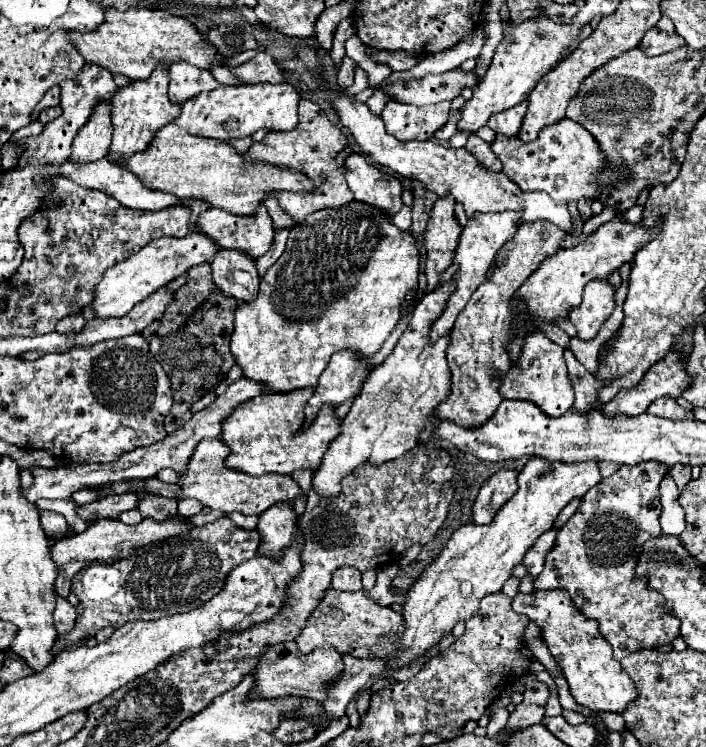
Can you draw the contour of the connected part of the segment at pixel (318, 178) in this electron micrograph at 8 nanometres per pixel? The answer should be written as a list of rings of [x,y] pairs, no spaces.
[[[300,100],[298,106],[298,126],[290,132],[268,132],[264,140],[256,142],[250,146],[250,150],[244,154],[244,160],[258,160],[274,166],[284,166],[284,168],[296,168],[298,172],[304,172],[308,180],[312,180],[312,186],[316,192],[280,192],[276,198],[282,210],[296,222],[302,222],[308,214],[318,212],[322,208],[338,208],[348,202],[352,202],[352,190],[348,188],[344,180],[344,170],[342,166],[334,164],[334,156],[346,148],[346,136],[328,120],[326,112],[310,102],[310,100]]]

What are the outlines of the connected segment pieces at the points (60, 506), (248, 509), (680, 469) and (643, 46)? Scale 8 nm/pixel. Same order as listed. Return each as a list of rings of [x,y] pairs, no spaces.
[[[60,498],[60,500],[38,500],[36,502],[38,508],[44,508],[44,510],[54,510],[62,516],[66,516],[68,524],[76,524],[76,530],[74,532],[84,532],[86,530],[86,524],[84,520],[78,516],[78,504],[72,500],[72,498]]]
[[[202,440],[192,458],[186,464],[186,470],[178,474],[178,498],[196,498],[204,506],[220,512],[240,512],[244,516],[254,516],[264,512],[276,502],[292,502],[300,496],[298,484],[286,474],[264,474],[264,476],[248,476],[230,468],[224,468],[224,458],[230,454],[228,446],[222,440]]]
[[[672,466],[670,468],[670,476],[678,484],[678,488],[684,488],[686,482],[690,480],[690,468],[688,466]]]
[[[650,28],[650,32],[646,32],[644,40],[640,42],[638,50],[642,50],[646,56],[660,56],[660,54],[672,52],[684,44],[686,44],[684,38],[680,38],[678,34],[670,36],[658,28]]]

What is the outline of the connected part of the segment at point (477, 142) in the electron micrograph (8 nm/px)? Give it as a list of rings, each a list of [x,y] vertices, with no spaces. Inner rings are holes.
[[[470,134],[470,136],[468,136],[466,148],[468,148],[468,152],[480,162],[480,166],[488,168],[490,172],[500,172],[500,168],[502,168],[500,160],[494,156],[494,152],[490,150],[490,146],[488,146],[484,140],[480,140],[476,134]]]

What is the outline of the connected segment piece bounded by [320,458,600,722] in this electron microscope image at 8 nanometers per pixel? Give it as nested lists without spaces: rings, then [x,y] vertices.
[[[530,458],[528,464],[524,466],[524,470],[518,474],[518,492],[498,510],[496,518],[492,520],[492,524],[480,526],[480,524],[466,524],[460,526],[452,538],[448,540],[446,548],[440,552],[440,556],[428,564],[428,568],[418,576],[418,580],[408,588],[408,592],[404,594],[406,602],[402,604],[402,618],[404,618],[404,632],[398,636],[396,648],[384,656],[384,658],[356,658],[350,652],[342,656],[344,662],[344,670],[342,674],[326,684],[326,700],[320,702],[326,722],[334,722],[340,720],[346,714],[346,706],[350,704],[350,700],[364,688],[364,684],[372,678],[372,676],[384,676],[390,670],[398,670],[408,666],[412,660],[418,660],[420,656],[424,656],[424,652],[432,646],[436,646],[444,636],[448,636],[452,632],[452,628],[458,622],[468,622],[472,616],[476,616],[476,612],[480,610],[480,600],[488,594],[496,594],[502,590],[504,582],[512,576],[514,566],[518,566],[528,548],[532,548],[532,544],[536,542],[536,538],[546,532],[548,528],[554,526],[560,510],[576,496],[584,496],[592,486],[596,486],[600,482],[600,472],[598,472],[598,462],[582,462],[582,464],[562,464],[562,462],[548,462],[544,458]]]

